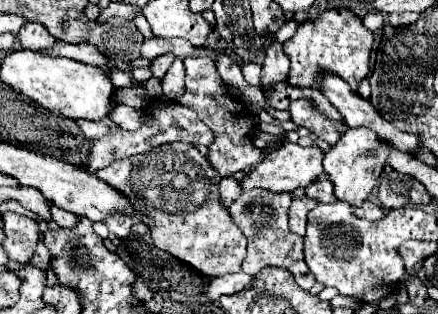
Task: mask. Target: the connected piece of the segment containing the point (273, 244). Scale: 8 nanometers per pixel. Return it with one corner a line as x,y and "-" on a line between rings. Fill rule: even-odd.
251,189
247,193
241,193
235,205
231,205
229,213
235,221
235,225
243,231
247,237
247,255
243,261
243,271
247,275
257,275
267,265
277,265
287,269
297,285
305,291
309,291
315,283
315,277
311,277
311,271
307,269
303,261
303,237
289,231
287,225
287,209
291,205
289,193
267,193
261,189

